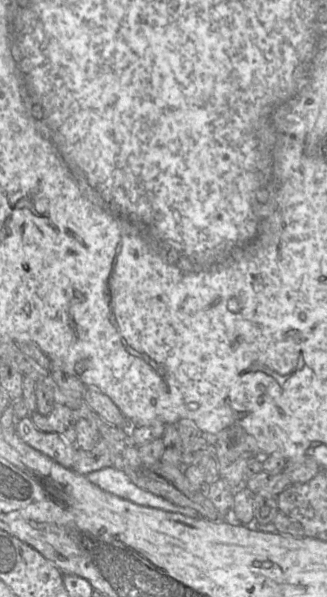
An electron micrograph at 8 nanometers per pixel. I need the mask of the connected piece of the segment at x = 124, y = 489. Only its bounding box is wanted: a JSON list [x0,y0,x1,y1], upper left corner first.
[86,467,202,518]

